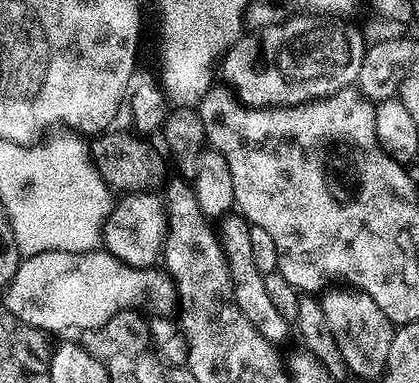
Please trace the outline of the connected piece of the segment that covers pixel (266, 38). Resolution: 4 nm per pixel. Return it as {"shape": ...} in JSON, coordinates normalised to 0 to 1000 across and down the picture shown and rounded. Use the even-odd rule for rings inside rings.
{"shape":[[[697,42],[692,52],[683,52],[675,63],[656,63],[649,73],[625,76],[623,94],[628,94],[628,115],[616,104],[616,91],[582,89],[573,94],[570,104],[558,115],[549,131],[527,149],[527,178],[532,167],[532,209],[535,222],[549,225],[556,232],[558,248],[566,253],[570,272],[587,277],[597,285],[628,285],[628,282],[702,282],[709,272],[737,272],[747,261],[771,261],[778,251],[804,245],[814,235],[840,227],[850,217],[854,193],[862,185],[862,167],[871,133],[871,112],[847,84],[826,84],[823,76],[809,73],[790,94],[790,115],[780,115],[780,73],[778,60],[757,57],[754,44],[747,42]]]}

